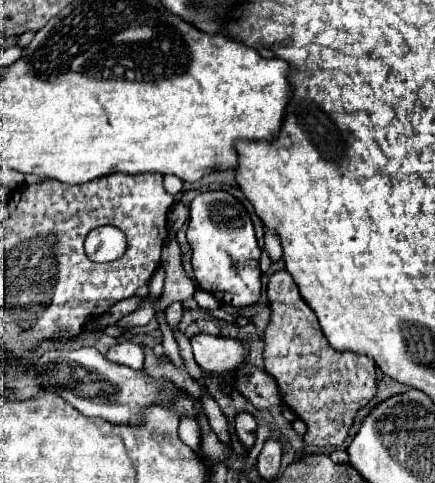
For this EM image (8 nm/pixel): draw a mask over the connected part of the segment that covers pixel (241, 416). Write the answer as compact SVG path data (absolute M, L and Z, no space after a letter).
M238 411L234 427L236 427L238 439L242 441L242 445L246 449L250 449L254 445L254 439L256 439L256 419L254 419L254 415L250 415L246 411Z

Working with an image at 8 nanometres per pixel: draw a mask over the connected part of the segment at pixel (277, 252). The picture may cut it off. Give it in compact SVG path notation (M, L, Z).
M266 229L266 233L264 233L264 249L268 251L268 255L270 255L272 261L278 261L278 259L282 257L280 239L278 239L278 235L274 235L274 231L270 231L270 229Z

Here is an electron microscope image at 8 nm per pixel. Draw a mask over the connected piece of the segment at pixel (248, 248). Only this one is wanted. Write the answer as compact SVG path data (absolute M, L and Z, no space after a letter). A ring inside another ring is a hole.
M206 191L194 197L190 203L190 225L188 225L188 243L192 247L192 267L194 277L200 285L200 289L210 291L216 295L218 301L234 305L234 307L246 307L260 299L260 247L254 235L254 227L250 221L248 211L244 205L226 191Z

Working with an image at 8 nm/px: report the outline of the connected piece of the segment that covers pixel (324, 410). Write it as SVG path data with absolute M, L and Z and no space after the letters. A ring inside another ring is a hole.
M286 269L272 273L268 283L268 305L270 305L270 323L264 331L264 369L276 379L282 401L300 417L308 431L304 441L308 445L322 445L322 447L340 447L348 435L352 419L356 411L366 405L376 395L376 377L374 377L374 359L354 353L340 353L334 351L324 333L320 331L318 319L314 311L304 303L300 297L298 285L292 281L292 275Z

